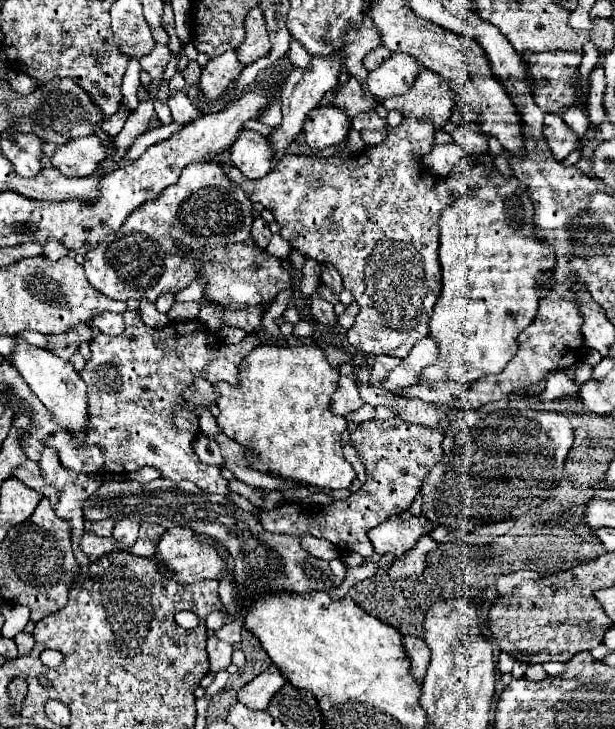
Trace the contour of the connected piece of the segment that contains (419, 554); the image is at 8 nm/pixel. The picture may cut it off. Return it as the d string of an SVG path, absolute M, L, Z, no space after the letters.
M423 536L417 546L405 554L405 558L399 558L391 564L387 570L389 576L393 578L409 578L409 576L421 576L423 570L427 568L427 554L433 552L439 544L431 536Z

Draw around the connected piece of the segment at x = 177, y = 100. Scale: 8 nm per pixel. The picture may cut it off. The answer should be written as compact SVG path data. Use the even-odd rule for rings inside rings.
M177 92L177 94L169 96L167 98L167 106L171 108L173 122L177 122L177 124L189 124L195 118L203 116L203 112L183 92Z

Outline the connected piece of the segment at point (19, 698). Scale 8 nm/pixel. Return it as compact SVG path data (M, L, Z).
M13 680L7 690L9 690L9 696L11 696L13 704L21 704L25 700L25 696L27 696L27 684L25 684L25 680Z

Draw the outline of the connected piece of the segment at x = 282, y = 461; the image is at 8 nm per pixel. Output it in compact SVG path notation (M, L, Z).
M257 346L253 352L249 352L249 356L241 362L239 366L239 384L237 386L231 386L231 384L225 384L225 382L217 382L215 384L217 390L221 392L221 396L217 398L217 406L219 406L219 416L217 416L217 426L221 428L221 432L235 440L237 444L241 444L245 448L245 452L249 452L249 456L245 458L249 468L253 470L259 470L259 472L265 472L265 474L275 474L283 480L289 480L289 482L303 482L303 484L309 484L309 486L315 486L315 488L349 488L351 482L355 480L355 470L353 466L345 460L345 456L341 454L341 436L347 428L347 422L343 416L335 416L331 414L329 410L329 402L331 402L331 396L335 394L337 390L337 370L335 368L329 368L329 362L327 358L323 356L323 350L317 348L317 346L295 346L295 348L283 348L283 346Z

